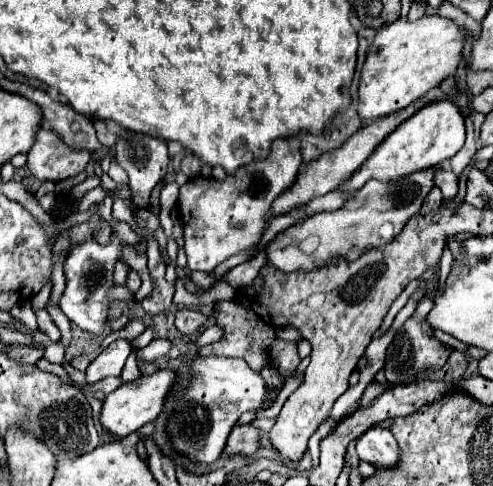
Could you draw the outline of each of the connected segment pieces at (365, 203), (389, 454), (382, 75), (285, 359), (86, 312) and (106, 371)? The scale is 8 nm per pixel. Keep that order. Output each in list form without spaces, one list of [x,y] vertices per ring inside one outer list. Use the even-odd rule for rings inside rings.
[[[425,169],[423,173],[411,173],[399,181],[367,181],[353,199],[349,199],[341,209],[331,213],[317,213],[299,225],[293,225],[279,233],[267,247],[267,261],[281,271],[311,271],[325,267],[333,257],[345,257],[349,261],[361,257],[369,247],[383,247],[391,243],[409,217],[417,215],[423,199],[435,187],[435,169]]]
[[[371,427],[359,437],[357,453],[363,461],[375,465],[377,469],[393,469],[401,457],[401,449],[393,433],[381,427]]]
[[[425,15],[417,21],[397,19],[381,27],[367,49],[359,79],[359,119],[371,123],[377,117],[391,115],[425,97],[425,93],[437,87],[445,77],[455,75],[461,61],[463,31],[465,27],[457,27],[441,15]]]
[[[275,339],[271,345],[271,361],[281,373],[295,373],[295,369],[301,363],[301,357],[297,353],[297,345],[289,341]]]
[[[111,233],[111,239],[107,245],[101,245],[91,239],[71,247],[69,257],[65,261],[67,287],[59,299],[59,307],[69,317],[69,321],[73,321],[77,327],[81,327],[83,331],[89,331],[95,337],[103,333],[103,327],[107,321],[107,311],[111,305],[111,299],[107,297],[107,293],[115,287],[113,271],[115,271],[115,263],[123,261],[123,253],[121,253],[123,245],[125,243],[115,233]]]
[[[115,341],[111,343],[85,371],[85,383],[93,385],[109,375],[113,377],[119,377],[121,375],[121,369],[125,365],[125,359],[129,357],[131,353],[131,343],[129,341]]]

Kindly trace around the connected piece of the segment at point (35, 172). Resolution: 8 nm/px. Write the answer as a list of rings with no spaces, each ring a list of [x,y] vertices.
[[[41,127],[37,131],[33,149],[29,151],[27,167],[31,175],[41,181],[61,181],[79,175],[87,167],[89,159],[89,153],[63,145],[57,133]]]

